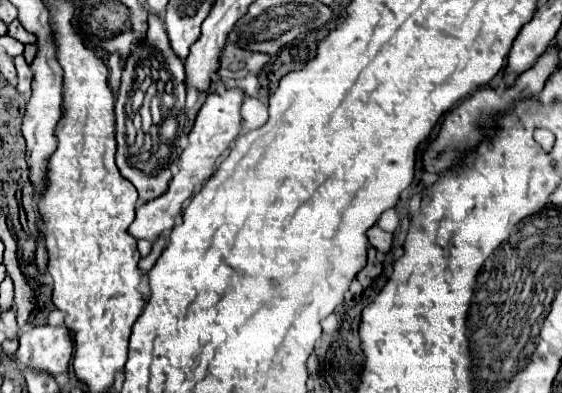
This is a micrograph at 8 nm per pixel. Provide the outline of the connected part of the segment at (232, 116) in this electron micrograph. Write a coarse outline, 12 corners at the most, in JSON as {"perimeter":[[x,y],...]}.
{"perimeter":[[241,88],[207,94],[169,190],[141,204],[129,232],[173,228],[213,162],[239,136]]}

